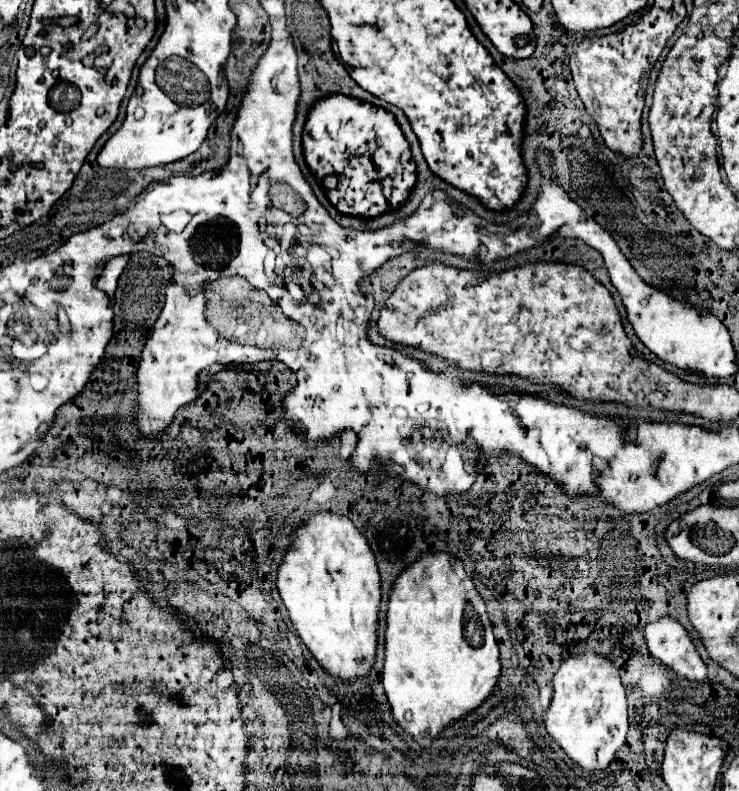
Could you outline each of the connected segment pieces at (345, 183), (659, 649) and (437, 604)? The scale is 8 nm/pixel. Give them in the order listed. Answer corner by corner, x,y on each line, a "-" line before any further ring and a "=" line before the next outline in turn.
332,93
312,105
302,133
302,147
306,163
320,183
326,175
338,179
334,189
336,197
330,197
330,191
326,191
326,195
330,203
346,215
376,217
398,209
416,183
416,165
412,163
410,145
394,117
376,105
348,95
=
664,615
658,621
648,623
644,635
650,653
672,671
692,681
706,679
706,663
698,655
690,633
674,617
=
426,551
406,565
394,579
386,609
386,659
382,683
394,719
422,747
428,747
440,731
472,713
492,693
500,677
498,643
486,613
484,599
476,591
462,561
446,551

